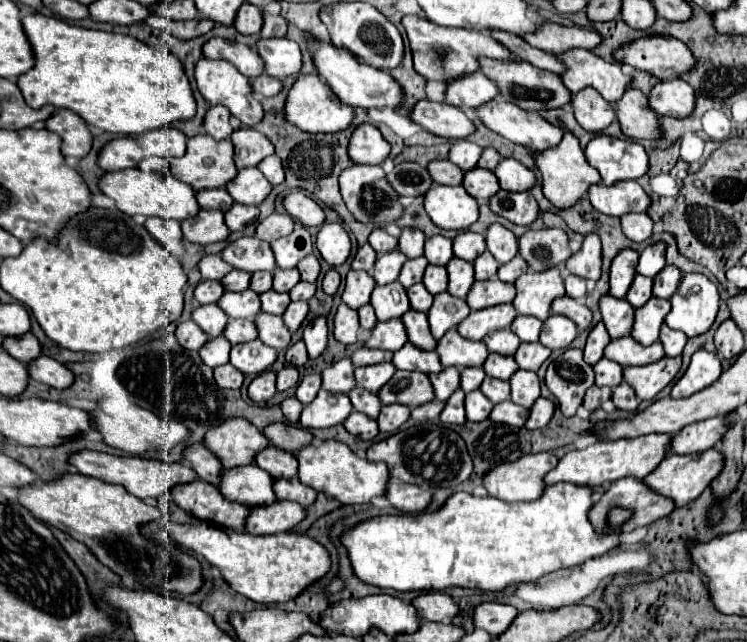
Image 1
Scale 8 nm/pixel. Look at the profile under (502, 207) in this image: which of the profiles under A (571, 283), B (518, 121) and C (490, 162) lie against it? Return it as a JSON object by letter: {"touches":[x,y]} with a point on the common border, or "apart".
{"A":"apart","B":"apart","C":"apart"}

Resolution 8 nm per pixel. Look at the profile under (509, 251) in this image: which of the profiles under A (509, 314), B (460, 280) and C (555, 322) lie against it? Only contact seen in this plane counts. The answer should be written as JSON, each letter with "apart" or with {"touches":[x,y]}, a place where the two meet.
{"A":"apart","B":"apart","C":"apart"}

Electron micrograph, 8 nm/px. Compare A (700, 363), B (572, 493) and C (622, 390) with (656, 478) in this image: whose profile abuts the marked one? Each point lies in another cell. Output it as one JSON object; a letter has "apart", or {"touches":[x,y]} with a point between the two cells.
{"A":"apart","B":"apart","C":"apart"}

